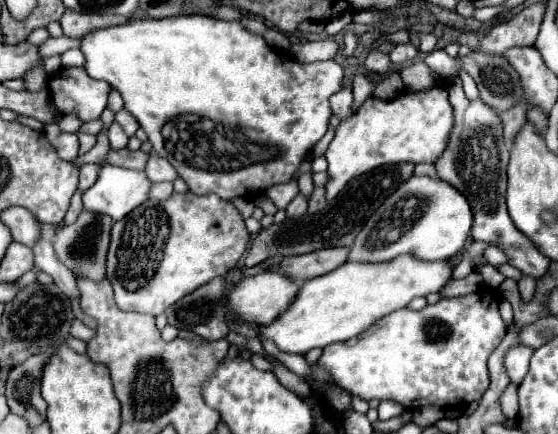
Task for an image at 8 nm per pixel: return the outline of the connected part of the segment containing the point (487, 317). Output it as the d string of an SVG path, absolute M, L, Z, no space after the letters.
M483 288L481 292L471 292L461 298L443 298L437 304L425 306L419 312L413 312L409 308L395 310L387 318L379 320L375 330L345 342L325 346L319 364L333 374L337 386L365 400L395 400L405 408L409 408L409 404L411 408L425 404L435 404L439 408L467 406L469 402L479 400L489 388L487 358L499 346L507 332L499 314L499 298L501 294L497 290Z

